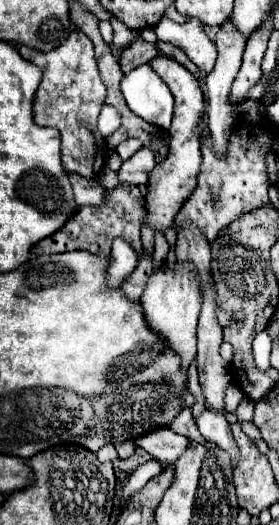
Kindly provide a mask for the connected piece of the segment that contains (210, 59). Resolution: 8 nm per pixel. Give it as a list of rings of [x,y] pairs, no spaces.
[[[163,16],[153,30],[159,42],[169,40],[171,44],[179,46],[203,74],[209,74],[211,68],[215,66],[217,50],[209,36],[205,34],[201,20],[187,18],[185,24],[175,24],[167,16]]]

